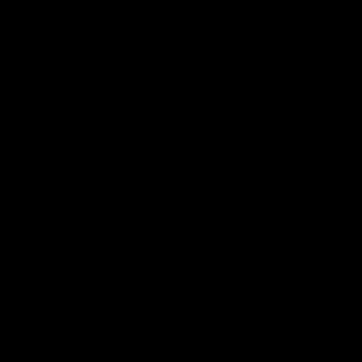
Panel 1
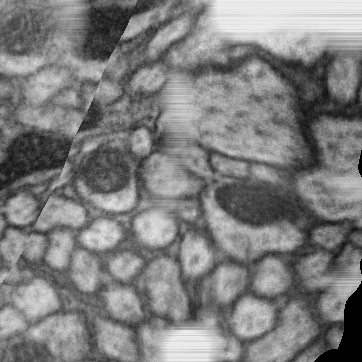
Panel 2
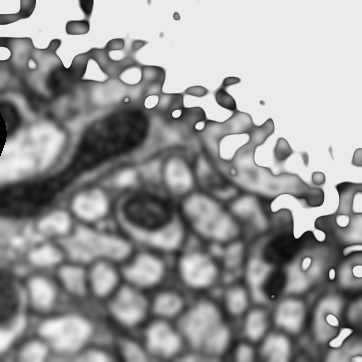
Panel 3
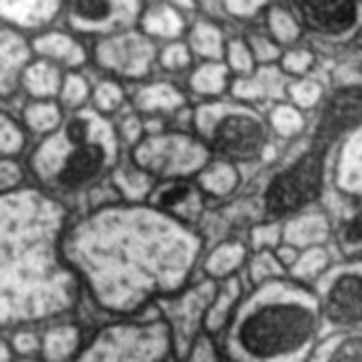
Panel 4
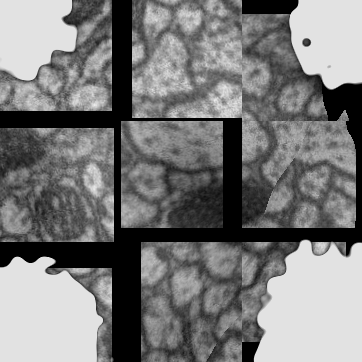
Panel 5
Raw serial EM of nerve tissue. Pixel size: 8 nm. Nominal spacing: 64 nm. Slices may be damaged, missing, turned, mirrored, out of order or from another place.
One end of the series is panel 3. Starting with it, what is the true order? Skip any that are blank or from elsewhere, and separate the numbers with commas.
3, 4, 2, 5

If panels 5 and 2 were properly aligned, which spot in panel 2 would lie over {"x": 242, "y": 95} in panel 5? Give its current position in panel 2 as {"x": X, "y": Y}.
{"x": 287, "y": 60}

